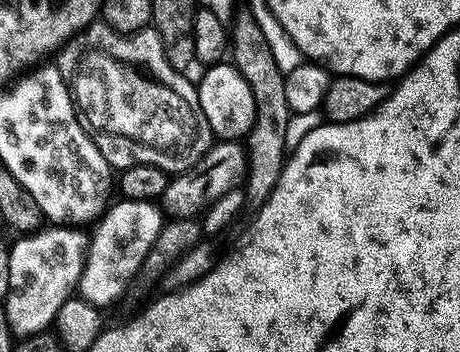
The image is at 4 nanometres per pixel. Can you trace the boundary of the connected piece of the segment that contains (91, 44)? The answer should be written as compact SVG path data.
M104 22L88 24L82 32L76 32L66 44L61 45L56 53L55 63L58 70L63 74L66 84L69 85L69 92L73 96L73 104L77 107L77 117L80 118L81 125L85 127L86 134L92 138L95 146L99 146L99 150L114 169L130 168L136 164L150 164L170 174L187 172L196 169L204 161L210 148L213 147L215 137L207 118L203 114L203 110L199 106L196 83L192 79L189 81L190 77L186 73L176 72L171 66L171 62L167 62L165 51L163 50L163 42L159 38L156 28L150 26L148 28L140 28L137 32L117 32L111 25Z

